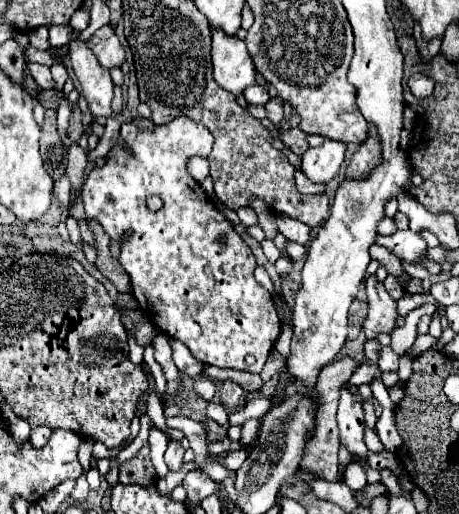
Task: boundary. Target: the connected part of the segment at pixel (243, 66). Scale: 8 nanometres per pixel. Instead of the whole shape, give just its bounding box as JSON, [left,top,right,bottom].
[212,29,256,97]

